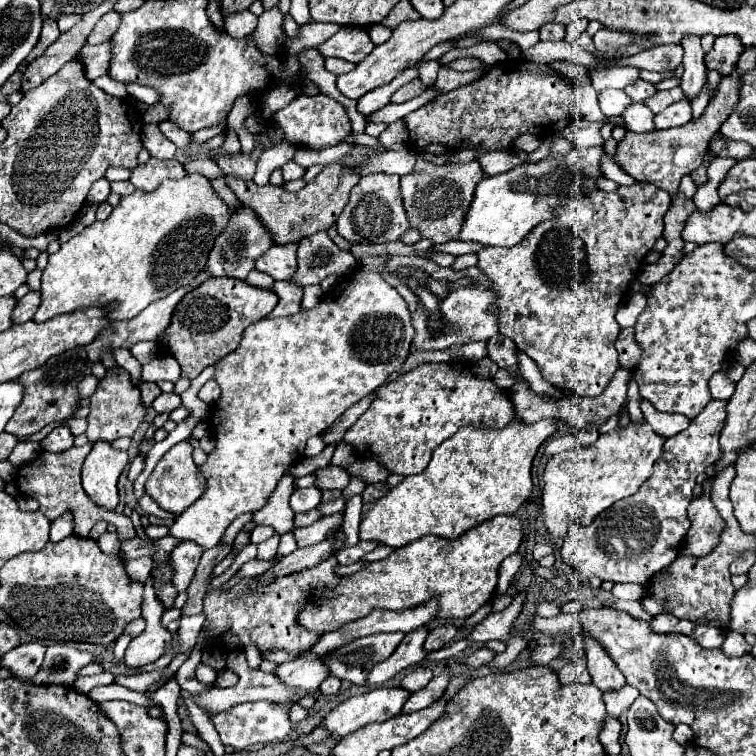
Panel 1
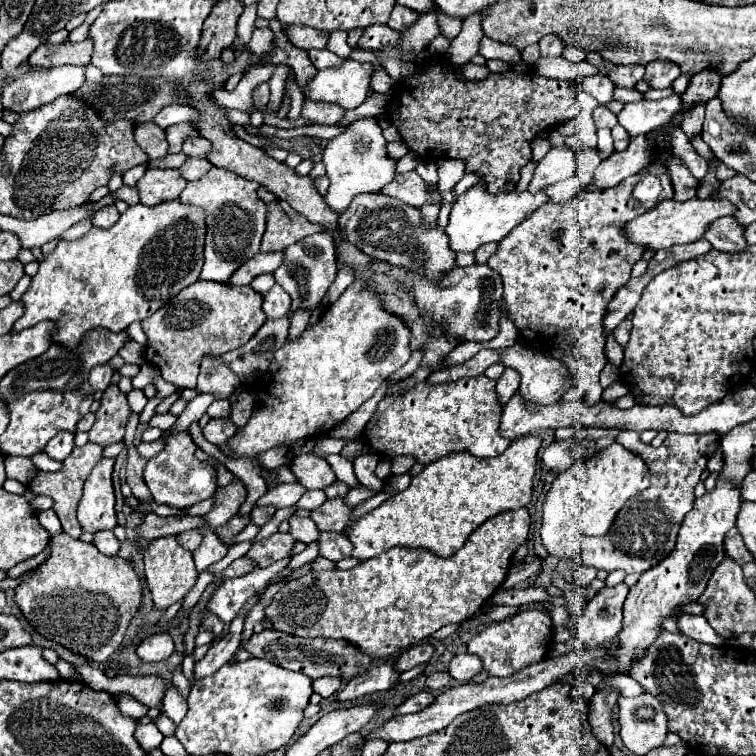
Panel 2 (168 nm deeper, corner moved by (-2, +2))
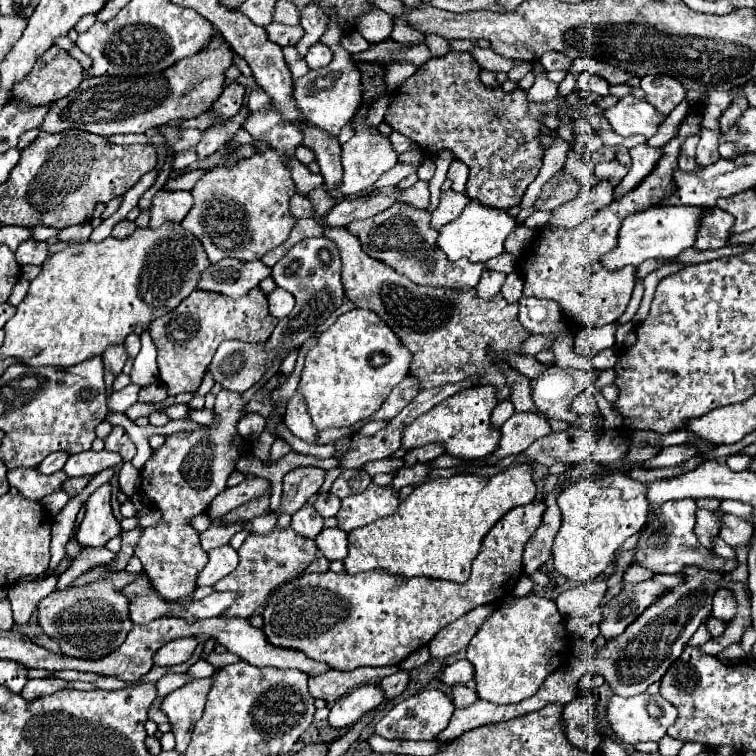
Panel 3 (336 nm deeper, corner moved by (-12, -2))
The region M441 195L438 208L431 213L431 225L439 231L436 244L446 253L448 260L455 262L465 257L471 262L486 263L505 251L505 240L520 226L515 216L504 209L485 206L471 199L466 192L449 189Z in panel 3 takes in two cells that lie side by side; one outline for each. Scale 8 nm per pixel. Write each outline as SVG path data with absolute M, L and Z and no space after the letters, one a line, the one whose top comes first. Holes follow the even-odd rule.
M449 189L441 195L438 208L431 213L431 225L438 231L442 228L442 226L448 224L448 222L456 220L456 218L462 214L464 207L471 202L471 198L466 192L457 192Z
M471 199L471 202L464 207L462 214L456 220L452 220L440 228L436 244L446 253L448 260L453 262L465 257L471 262L486 263L505 251L505 240L519 226L515 216L509 215L506 210L485 206L478 200Z

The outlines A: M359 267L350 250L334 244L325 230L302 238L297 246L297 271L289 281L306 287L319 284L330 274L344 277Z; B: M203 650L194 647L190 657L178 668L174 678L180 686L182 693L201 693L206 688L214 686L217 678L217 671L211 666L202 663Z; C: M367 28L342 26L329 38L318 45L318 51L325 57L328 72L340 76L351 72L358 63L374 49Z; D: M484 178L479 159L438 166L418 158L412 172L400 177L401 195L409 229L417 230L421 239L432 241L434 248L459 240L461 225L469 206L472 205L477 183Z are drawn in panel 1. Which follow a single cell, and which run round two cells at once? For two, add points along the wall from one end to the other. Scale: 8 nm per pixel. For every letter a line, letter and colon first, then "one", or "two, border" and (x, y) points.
A: one
B: two, border (201, 661), (195, 667), (193, 675), (201, 683), (209, 686)
C: two, border (325, 57), (340, 57), (357, 64)
D: one

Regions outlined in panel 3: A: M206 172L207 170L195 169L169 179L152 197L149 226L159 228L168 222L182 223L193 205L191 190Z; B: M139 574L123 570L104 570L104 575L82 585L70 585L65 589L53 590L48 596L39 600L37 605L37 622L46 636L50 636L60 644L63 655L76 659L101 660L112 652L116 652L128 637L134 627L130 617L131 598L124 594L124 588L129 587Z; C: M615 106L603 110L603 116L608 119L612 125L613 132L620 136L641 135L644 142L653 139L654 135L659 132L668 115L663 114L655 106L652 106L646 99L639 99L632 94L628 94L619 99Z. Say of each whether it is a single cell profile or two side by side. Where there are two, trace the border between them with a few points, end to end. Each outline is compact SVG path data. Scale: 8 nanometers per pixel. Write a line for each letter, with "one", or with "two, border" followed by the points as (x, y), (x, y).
A: two, border (163, 188), (177, 189), (190, 191)
B: one
C: one

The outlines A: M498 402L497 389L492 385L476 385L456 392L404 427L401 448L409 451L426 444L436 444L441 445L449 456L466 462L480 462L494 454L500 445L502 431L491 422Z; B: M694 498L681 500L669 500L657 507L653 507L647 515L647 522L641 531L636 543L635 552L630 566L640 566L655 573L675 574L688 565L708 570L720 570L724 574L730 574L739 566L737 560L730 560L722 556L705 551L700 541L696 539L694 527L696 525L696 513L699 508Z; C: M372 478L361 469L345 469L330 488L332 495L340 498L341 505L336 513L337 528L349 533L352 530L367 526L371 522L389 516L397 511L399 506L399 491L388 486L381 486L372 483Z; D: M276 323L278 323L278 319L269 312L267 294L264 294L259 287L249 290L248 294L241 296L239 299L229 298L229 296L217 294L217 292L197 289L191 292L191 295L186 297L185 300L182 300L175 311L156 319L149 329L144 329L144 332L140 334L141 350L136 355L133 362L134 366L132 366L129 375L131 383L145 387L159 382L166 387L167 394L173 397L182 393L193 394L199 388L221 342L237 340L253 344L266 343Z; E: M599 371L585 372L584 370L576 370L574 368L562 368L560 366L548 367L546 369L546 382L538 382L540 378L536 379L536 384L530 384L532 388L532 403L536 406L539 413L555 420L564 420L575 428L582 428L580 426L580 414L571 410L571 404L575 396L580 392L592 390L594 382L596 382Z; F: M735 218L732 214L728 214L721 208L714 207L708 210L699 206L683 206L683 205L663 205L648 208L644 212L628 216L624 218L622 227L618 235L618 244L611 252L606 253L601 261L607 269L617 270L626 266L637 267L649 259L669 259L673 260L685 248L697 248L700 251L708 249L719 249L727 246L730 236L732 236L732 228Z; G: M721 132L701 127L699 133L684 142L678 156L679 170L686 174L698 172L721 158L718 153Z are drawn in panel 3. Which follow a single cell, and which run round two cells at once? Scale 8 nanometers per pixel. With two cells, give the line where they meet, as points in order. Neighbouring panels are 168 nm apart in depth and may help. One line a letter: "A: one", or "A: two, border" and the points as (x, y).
A: one
B: one
C: two, border (371, 483), (360, 493), (348, 495), (340, 500)
D: two, border (149, 329), (149, 336), (156, 349), (159, 381)
E: one
F: two, border (708, 210), (699, 225), (693, 246)
G: two, border (699, 133), (694, 154), (695, 161), (703, 166)

